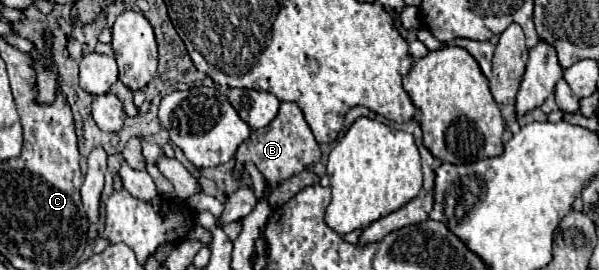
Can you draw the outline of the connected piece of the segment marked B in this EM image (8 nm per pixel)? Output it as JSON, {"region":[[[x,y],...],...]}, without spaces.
{"region":[[[282,102],[280,110],[276,114],[276,118],[260,130],[254,130],[250,134],[248,140],[244,140],[244,144],[240,144],[240,148],[236,150],[236,166],[234,166],[234,176],[240,178],[240,172],[244,170],[246,164],[254,164],[260,174],[264,176],[266,184],[274,190],[282,180],[304,172],[306,168],[310,168],[312,164],[316,164],[320,160],[320,146],[314,140],[314,134],[310,130],[310,126],[304,120],[302,110],[292,104],[292,102]]]}

